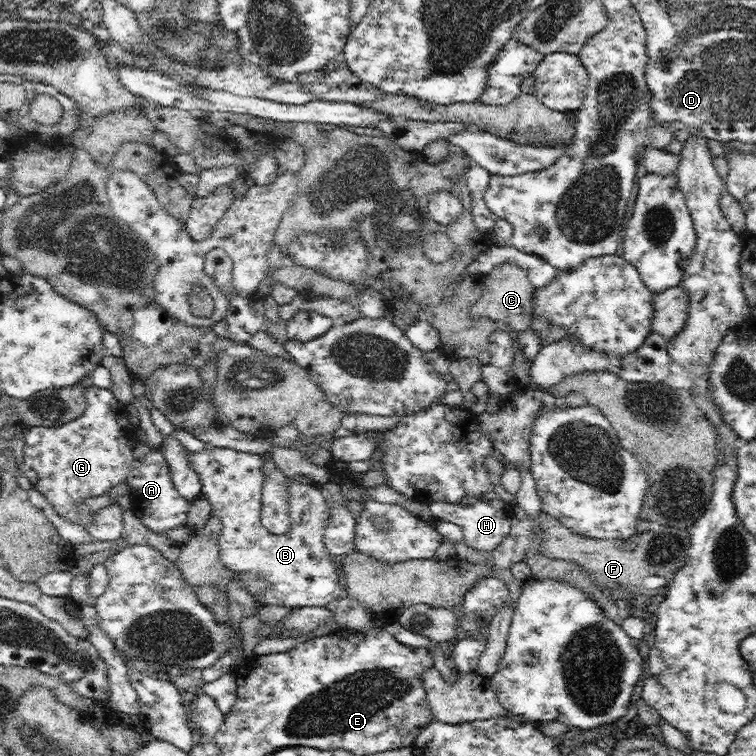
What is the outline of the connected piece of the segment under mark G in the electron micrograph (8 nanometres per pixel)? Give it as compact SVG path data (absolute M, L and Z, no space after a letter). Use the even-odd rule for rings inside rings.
M92 385L85 388L85 412L70 423L62 426L26 426L25 445L23 446L23 464L20 466L29 478L34 489L42 493L56 513L84 527L90 524L94 514L80 512L81 502L90 496L102 496L112 493L113 486L127 480L134 462L133 450L137 445L137 426L131 423L127 405L120 402L110 389Z

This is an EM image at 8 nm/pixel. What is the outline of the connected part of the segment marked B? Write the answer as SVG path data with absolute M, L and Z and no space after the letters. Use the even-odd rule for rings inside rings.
M212 446L186 455L190 467L200 477L202 496L209 500L212 512L222 523L218 538L222 564L237 574L254 572L267 582L267 589L256 596L260 606L325 607L340 598L342 575L322 541L330 507L320 492L320 485L288 479L287 500L292 524L288 532L275 535L264 528L260 518L264 486L264 459L260 455Z

